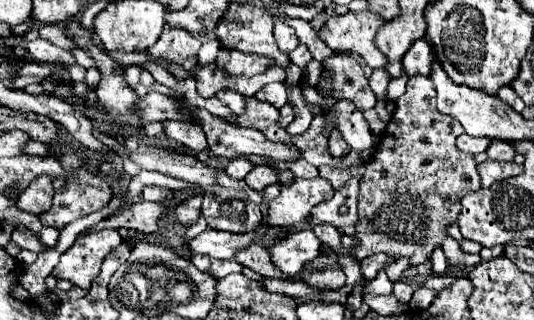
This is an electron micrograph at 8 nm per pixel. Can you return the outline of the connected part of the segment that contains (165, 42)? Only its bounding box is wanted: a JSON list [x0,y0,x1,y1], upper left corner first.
[148,25,202,77]

